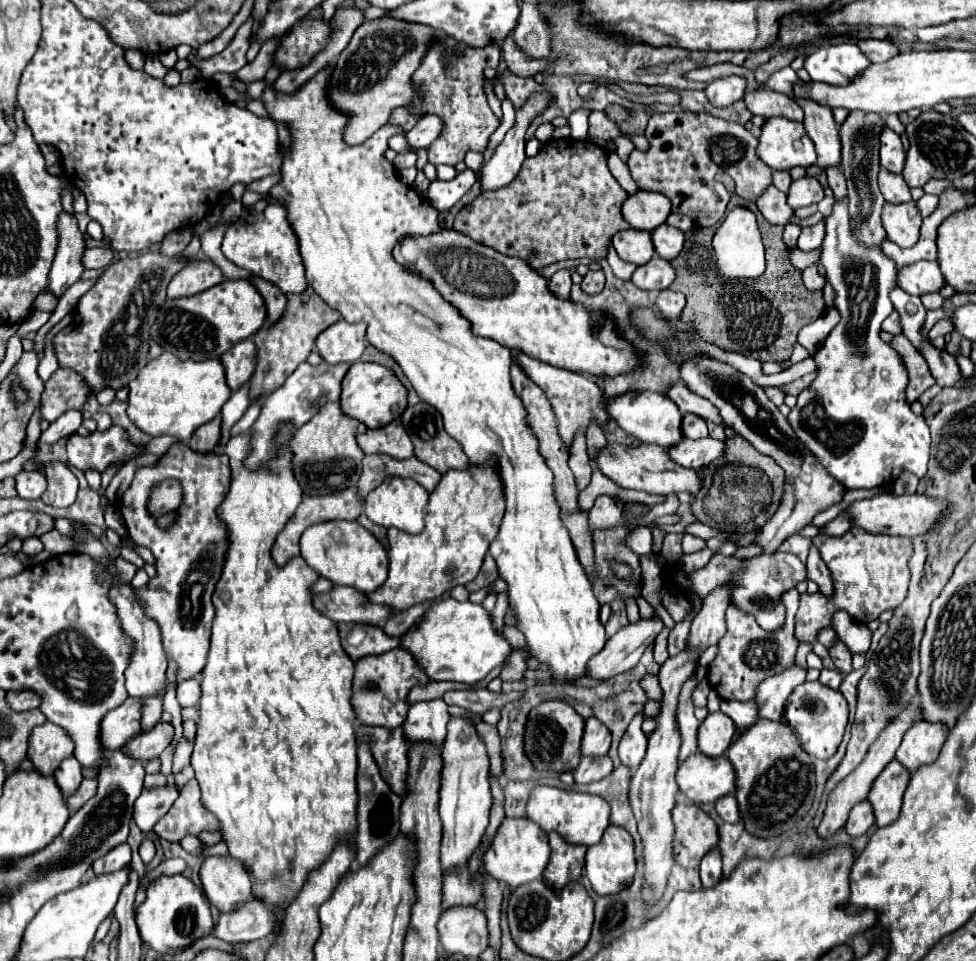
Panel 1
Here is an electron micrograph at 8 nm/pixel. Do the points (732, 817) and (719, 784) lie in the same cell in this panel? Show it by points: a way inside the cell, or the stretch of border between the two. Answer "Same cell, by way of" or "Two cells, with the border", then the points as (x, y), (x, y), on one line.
Two cells, with the border (714, 804), (715, 801), (720, 800), (721, 797), (724, 797), (725, 795), (734, 792)

